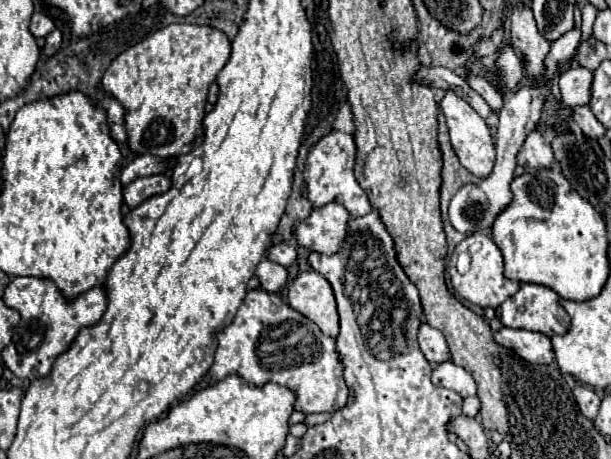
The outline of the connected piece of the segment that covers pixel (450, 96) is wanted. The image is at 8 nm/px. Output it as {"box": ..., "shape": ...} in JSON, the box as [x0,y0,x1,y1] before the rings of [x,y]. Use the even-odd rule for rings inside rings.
{"box":[439,90,495,176],"shape":[[[453,90],[445,92],[445,96],[439,102],[439,108],[445,114],[449,136],[451,136],[451,146],[453,146],[455,154],[459,156],[461,164],[475,176],[489,176],[493,170],[493,164],[495,164],[495,146],[491,140],[491,130],[487,128],[485,120]]]}

